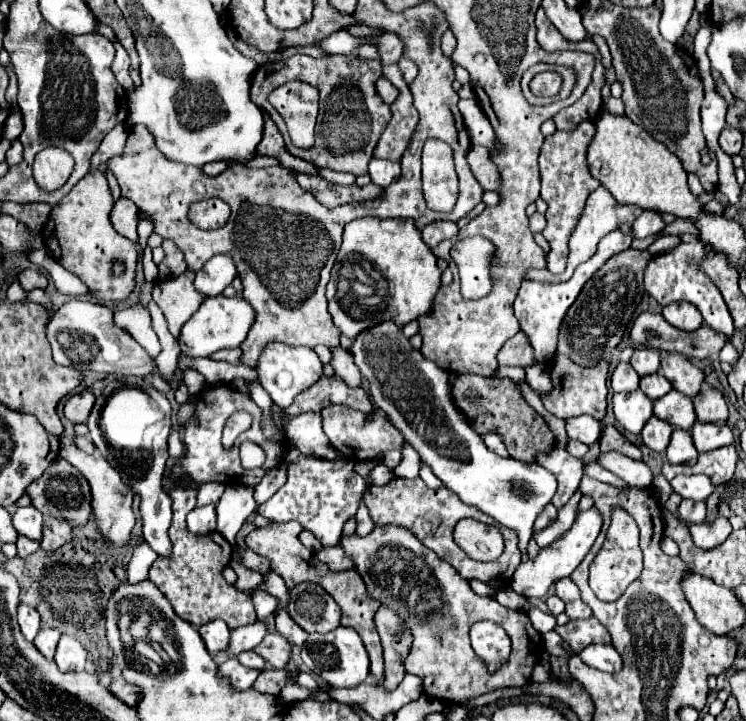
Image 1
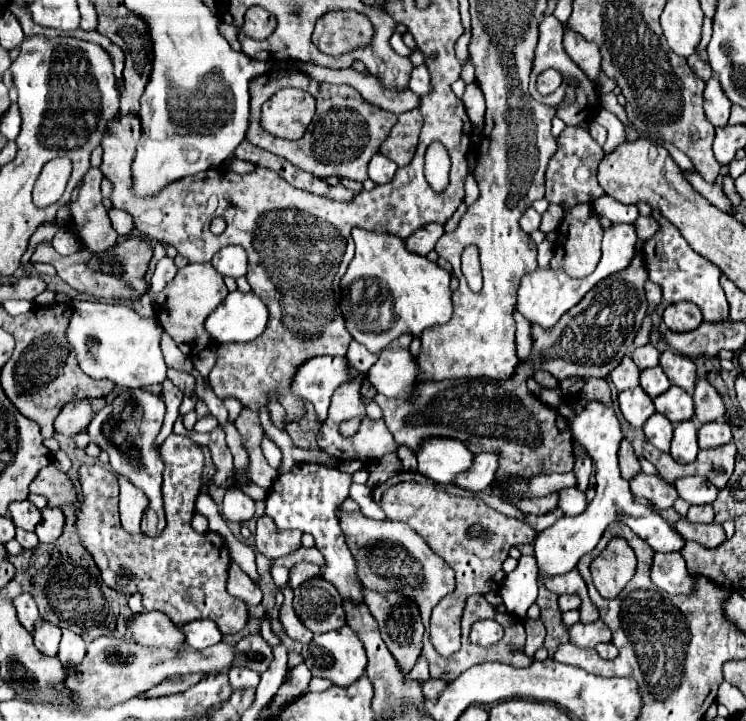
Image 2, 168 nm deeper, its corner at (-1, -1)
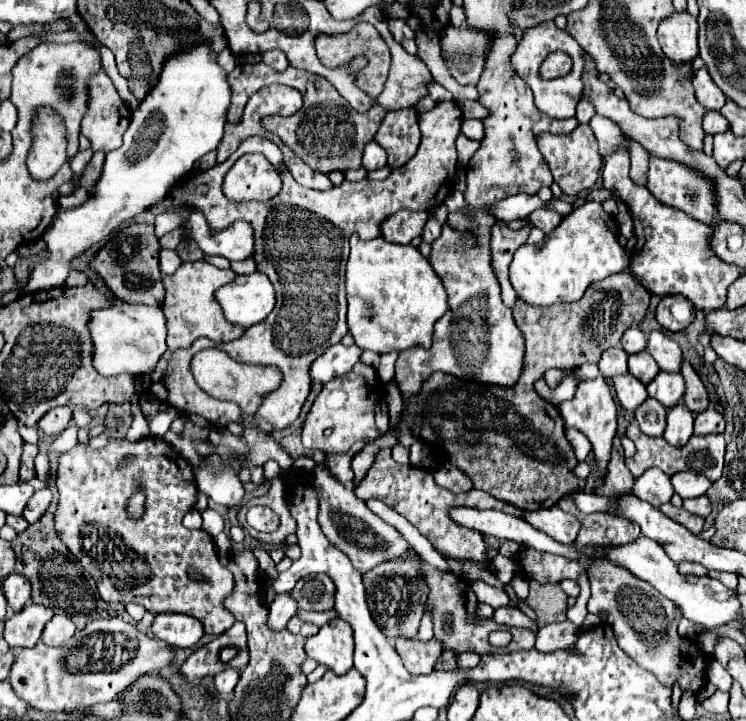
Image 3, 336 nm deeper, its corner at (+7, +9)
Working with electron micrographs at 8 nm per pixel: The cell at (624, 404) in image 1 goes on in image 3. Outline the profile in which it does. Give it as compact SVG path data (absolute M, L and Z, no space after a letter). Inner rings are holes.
M631 373L617 375L613 379L613 387L617 391L621 407L627 409L627 411L635 411L647 399L645 385L639 379L635 379Z

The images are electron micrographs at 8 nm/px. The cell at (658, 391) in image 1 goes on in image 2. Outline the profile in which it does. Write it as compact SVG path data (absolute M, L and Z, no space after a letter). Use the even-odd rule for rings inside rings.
M655 367L655 369L641 371L641 387L643 387L643 391L647 391L647 395L657 397L657 395L665 393L671 387L671 383L669 383L667 375L663 375L663 369Z

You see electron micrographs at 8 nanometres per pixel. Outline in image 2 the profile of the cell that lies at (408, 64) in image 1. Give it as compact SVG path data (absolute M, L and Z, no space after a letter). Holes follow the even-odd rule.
M417 65L411 71L411 79L409 79L409 89L417 95L425 95L429 89L429 73L425 65Z

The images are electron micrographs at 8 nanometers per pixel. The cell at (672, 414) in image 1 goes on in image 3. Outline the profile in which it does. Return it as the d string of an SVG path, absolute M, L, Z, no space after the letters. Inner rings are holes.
M659 371L657 377L647 383L649 397L657 399L665 409L671 409L677 405L685 393L685 381L681 373L663 373Z

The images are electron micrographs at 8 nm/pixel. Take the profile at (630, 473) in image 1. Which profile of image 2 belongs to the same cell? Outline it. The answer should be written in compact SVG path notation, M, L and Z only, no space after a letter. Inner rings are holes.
M641 471L639 475L635 475L635 479L629 479L629 483L631 483L633 495L641 495L641 497L653 501L653 505L657 505L659 509L671 507L673 501L677 499L675 487L669 485L667 481L663 481L661 477L647 475Z

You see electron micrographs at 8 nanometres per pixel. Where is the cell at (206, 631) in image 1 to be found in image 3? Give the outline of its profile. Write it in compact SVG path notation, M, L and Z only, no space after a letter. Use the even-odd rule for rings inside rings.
M163 613L155 615L151 631L157 639L165 641L175 649L193 647L203 637L203 625L195 617L177 615L177 613Z

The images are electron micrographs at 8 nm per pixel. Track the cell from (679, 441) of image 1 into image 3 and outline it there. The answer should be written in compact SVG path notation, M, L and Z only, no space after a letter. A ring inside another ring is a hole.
M677 403L669 413L667 413L667 427L663 437L675 445L681 447L689 441L689 437L693 435L693 413L683 405Z

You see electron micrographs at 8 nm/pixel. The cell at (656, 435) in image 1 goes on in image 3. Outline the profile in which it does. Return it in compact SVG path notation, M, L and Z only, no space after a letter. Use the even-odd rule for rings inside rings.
M655 399L643 401L639 409L635 409L635 421L639 423L639 429L649 437L661 437L665 429L665 413L667 409L659 405Z

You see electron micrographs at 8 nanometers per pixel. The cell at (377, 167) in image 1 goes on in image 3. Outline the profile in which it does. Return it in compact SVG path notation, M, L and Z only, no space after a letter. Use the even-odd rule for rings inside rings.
M375 141L367 143L365 145L365 153L363 153L363 167L367 171L373 171L373 169L381 169L385 165L387 165L385 149L379 143L375 143Z

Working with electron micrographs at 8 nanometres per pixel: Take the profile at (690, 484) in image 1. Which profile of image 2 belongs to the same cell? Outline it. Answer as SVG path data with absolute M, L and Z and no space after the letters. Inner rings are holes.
M697 475L693 477L681 477L675 481L677 493L681 499L685 499L691 505L705 505L713 503L719 489L713 483L707 483L707 479L699 479Z

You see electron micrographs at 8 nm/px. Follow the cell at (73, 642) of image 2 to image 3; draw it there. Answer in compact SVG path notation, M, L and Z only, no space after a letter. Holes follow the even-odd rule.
M57 613L43 629L43 637L41 641L45 645L53 645L53 647L61 647L65 645L71 637L75 635L75 623L71 621L69 615Z

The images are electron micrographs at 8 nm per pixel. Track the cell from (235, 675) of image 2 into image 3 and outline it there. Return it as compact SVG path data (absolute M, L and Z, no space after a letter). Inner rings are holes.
M225 669L223 673L219 673L219 675L215 675L215 687L217 687L217 691L223 695L223 697L227 697L227 695L231 695L233 693L233 687L237 685L237 681L239 681L240 672L231 669Z

